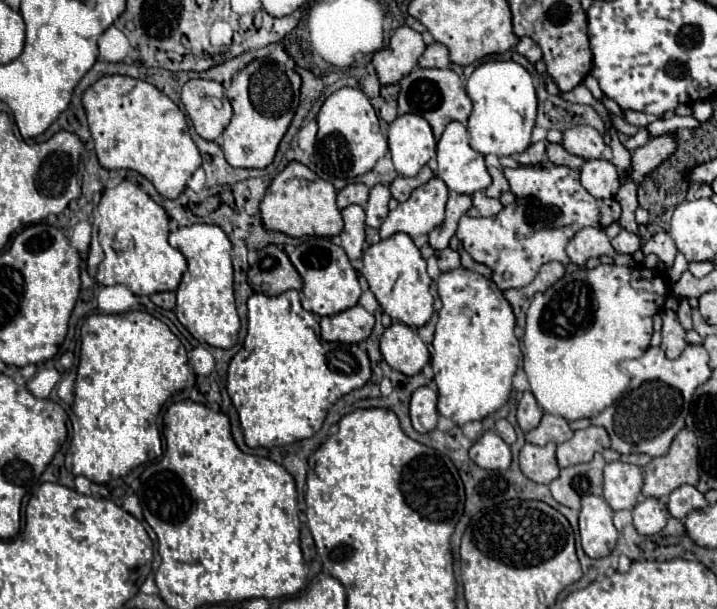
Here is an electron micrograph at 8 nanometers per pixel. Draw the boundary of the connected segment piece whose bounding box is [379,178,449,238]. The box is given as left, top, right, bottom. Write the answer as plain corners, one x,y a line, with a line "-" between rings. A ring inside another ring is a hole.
433,178
417,188
407,202
389,210
387,218
379,228
381,238
389,238
397,232
405,232
411,238
429,234
445,216
449,188
441,178

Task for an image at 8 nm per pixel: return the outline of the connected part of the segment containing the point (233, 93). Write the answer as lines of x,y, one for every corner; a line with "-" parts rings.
269,58
251,60
235,78
231,88
227,90
227,100
233,106
233,118
223,132
223,152
231,166
235,168
267,168
277,152
277,146
287,132
295,111
299,105
301,77
294,69
285,69
283,64
273,62

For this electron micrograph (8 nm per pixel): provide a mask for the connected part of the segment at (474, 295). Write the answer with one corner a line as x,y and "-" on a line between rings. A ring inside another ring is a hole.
457,268
451,272
443,272
437,280
437,292
443,302
439,310
437,330
433,338
433,356
431,366
435,370
435,382
439,388
439,404
437,410
441,416
451,418
457,426
463,426
473,420
483,420
485,416
497,412
511,396
511,380
519,364
525,360
525,344
513,334
515,316
509,308
509,302
503,298
503,292
495,286
495,282
485,276
471,272
467,268

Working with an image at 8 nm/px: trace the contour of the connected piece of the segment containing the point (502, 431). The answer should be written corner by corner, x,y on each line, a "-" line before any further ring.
505,418
497,420
497,432
499,432
499,436
501,436
507,444
513,444
513,442
515,442
515,430
513,430
513,426
511,426

